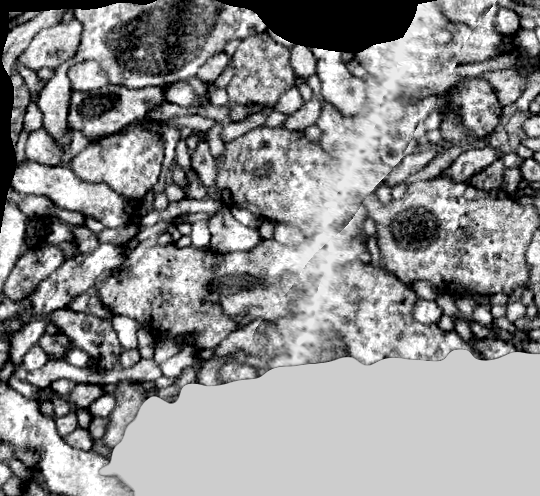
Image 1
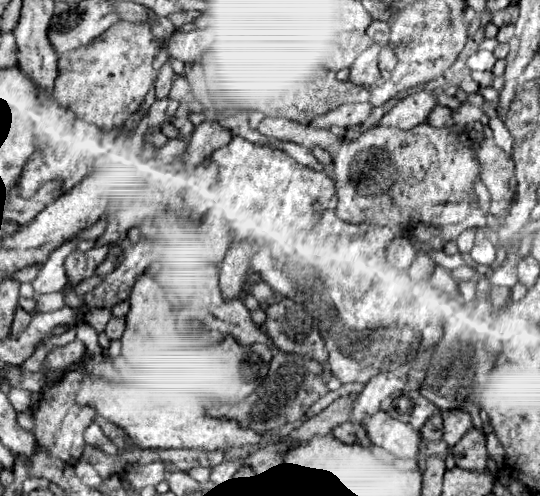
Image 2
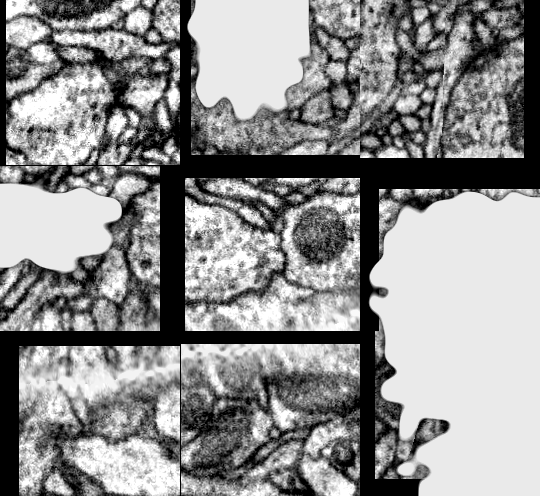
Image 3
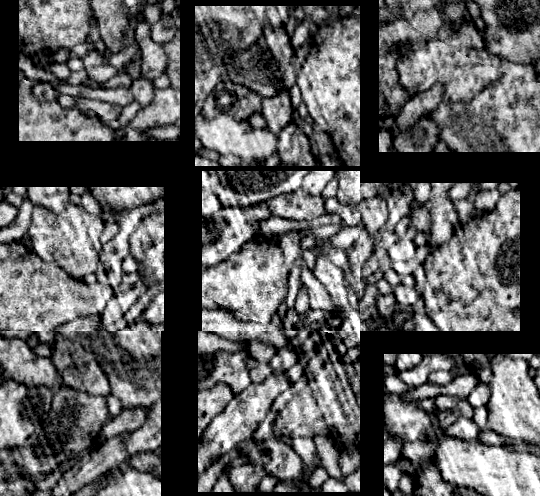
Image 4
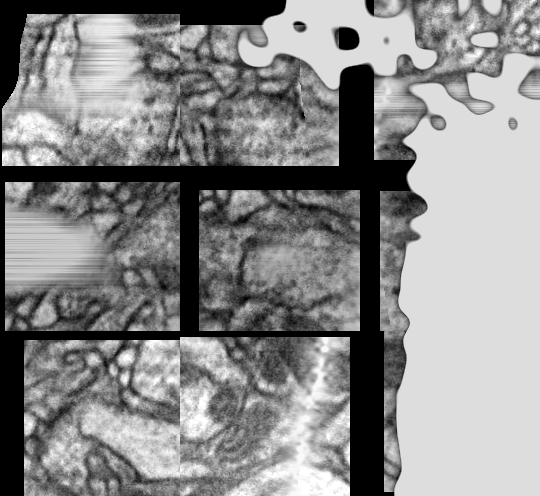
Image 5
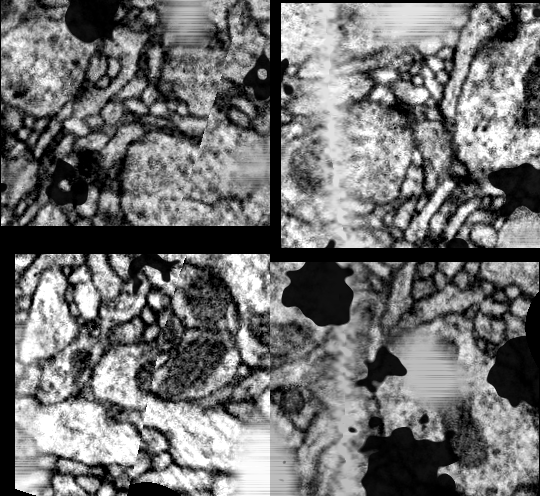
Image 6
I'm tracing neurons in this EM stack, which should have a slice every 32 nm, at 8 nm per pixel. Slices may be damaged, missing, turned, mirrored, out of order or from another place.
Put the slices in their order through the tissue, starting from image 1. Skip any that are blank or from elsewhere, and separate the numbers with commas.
1, 4, 5, 2, 3, 6

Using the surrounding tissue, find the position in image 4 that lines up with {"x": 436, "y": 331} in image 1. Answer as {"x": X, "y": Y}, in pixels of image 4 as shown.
{"x": 55, "y": 107}

